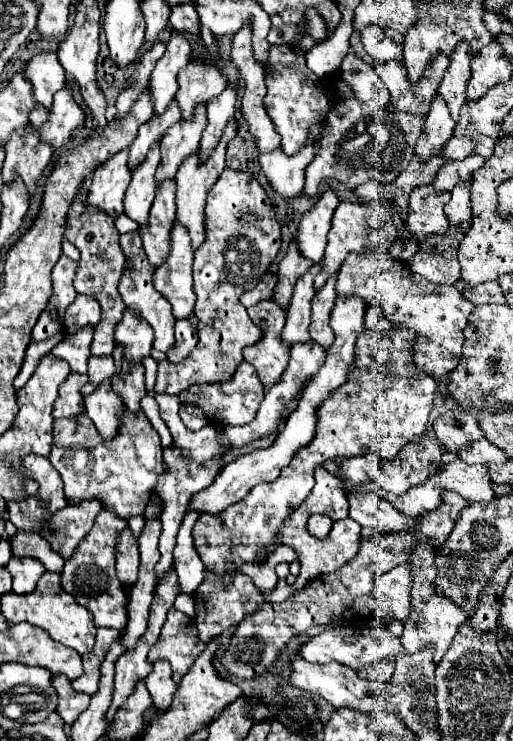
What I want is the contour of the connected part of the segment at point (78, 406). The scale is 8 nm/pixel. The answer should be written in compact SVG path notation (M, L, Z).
M69 373L69 377L59 387L59 397L53 407L53 417L75 417L83 413L83 395L81 387L87 383L87 375Z

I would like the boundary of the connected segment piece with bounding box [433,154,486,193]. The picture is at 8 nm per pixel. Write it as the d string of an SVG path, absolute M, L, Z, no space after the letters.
M471 155L463 160L448 161L438 171L433 186L438 193L451 191L457 183L470 181L473 171L479 169L486 159L479 155Z

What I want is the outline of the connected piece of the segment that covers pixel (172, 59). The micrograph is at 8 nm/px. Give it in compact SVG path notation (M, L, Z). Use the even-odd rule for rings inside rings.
M177 33L169 39L165 55L157 61L153 73L151 73L151 95L155 99L155 113L163 113L167 109L167 103L175 97L179 83L177 73L181 67L185 67L191 59L191 43L185 35Z

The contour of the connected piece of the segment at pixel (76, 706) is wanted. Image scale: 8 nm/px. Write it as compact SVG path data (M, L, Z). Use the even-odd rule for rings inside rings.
M55 675L51 679L55 691L57 691L57 697L59 697L59 703L57 703L57 713L63 717L63 721L67 725L71 725L81 711L87 709L87 703L89 703L89 695L87 693L79 693L79 691L73 691L71 687L71 681L65 677L65 675Z

